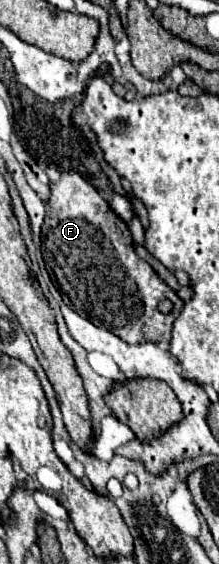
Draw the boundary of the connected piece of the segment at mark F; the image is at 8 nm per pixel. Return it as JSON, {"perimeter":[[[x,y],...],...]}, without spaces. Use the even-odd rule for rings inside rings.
{"perimeter":[[[77,171],[61,173],[59,181],[51,181],[49,189],[51,189],[51,197],[47,201],[47,217],[41,227],[41,241],[45,249],[53,253],[57,265],[63,269],[67,281],[77,293],[77,299],[73,299],[73,309],[81,317],[89,319],[99,327],[109,329],[127,343],[143,343],[143,341],[169,343],[173,321],[181,313],[183,301],[159,279],[159,275],[151,269],[149,263],[137,257],[131,231],[127,229],[125,221],[119,219],[119,215],[115,213],[109,215],[107,201]],[[163,299],[169,299],[173,303],[173,311],[167,315],[157,311],[157,303]]]}

